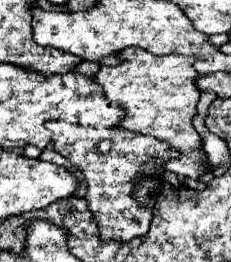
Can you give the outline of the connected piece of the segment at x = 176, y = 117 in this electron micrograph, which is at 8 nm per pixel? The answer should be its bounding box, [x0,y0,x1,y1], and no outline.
[92,47,206,179]

